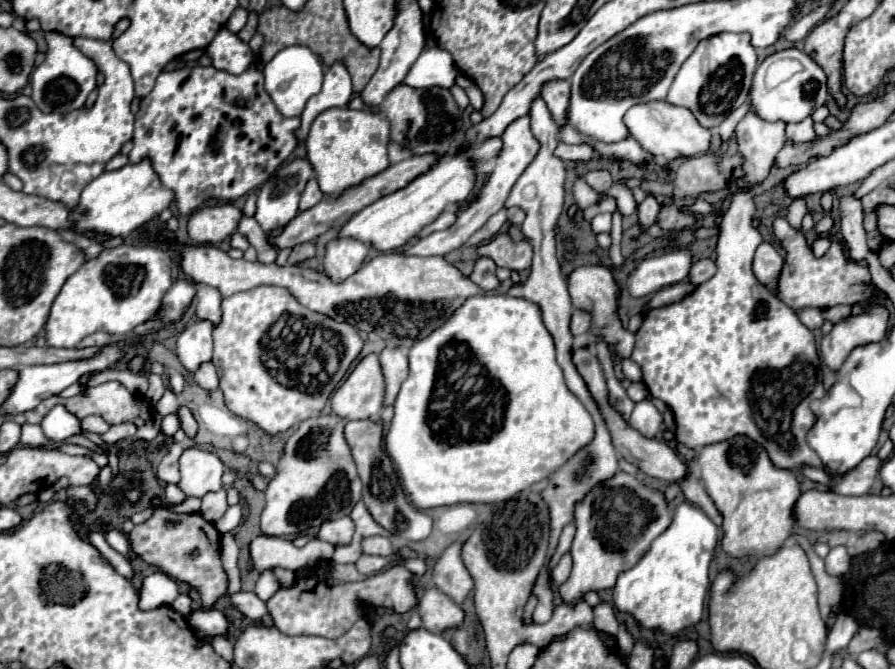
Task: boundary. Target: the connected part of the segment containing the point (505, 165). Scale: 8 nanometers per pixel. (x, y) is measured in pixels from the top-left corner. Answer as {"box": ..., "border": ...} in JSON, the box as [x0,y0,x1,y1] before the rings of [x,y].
{"box":[403,116,539,256],"border":[[[521,116],[521,118],[517,118],[515,122],[511,122],[511,124],[505,128],[501,140],[503,140],[503,150],[501,150],[499,156],[497,156],[497,166],[495,166],[495,170],[491,172],[487,184],[481,188],[481,192],[475,196],[475,200],[469,204],[469,208],[465,208],[465,210],[461,210],[461,212],[457,214],[457,222],[455,222],[451,228],[447,228],[447,230],[433,232],[433,234],[429,234],[427,238],[421,238],[417,244],[413,244],[413,246],[411,246],[407,252],[403,252],[403,254],[417,254],[417,256],[435,256],[435,254],[439,254],[439,256],[443,256],[443,254],[447,254],[447,252],[451,252],[451,250],[455,250],[455,248],[461,248],[461,246],[471,238],[473,232],[477,232],[495,212],[499,212],[499,210],[505,206],[505,200],[507,200],[513,184],[515,184],[517,178],[523,174],[523,170],[533,162],[533,158],[535,158],[535,154],[537,154],[537,150],[539,150],[539,142],[537,142],[537,140],[533,138],[533,134],[531,134],[529,116]]]}

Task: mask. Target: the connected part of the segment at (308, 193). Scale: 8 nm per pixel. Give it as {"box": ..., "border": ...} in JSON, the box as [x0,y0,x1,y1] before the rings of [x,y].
{"box":[299,178,323,210],"border":[[[311,178],[311,180],[307,182],[303,194],[301,194],[301,204],[299,204],[299,208],[301,208],[301,210],[307,210],[307,208],[319,204],[321,200],[323,200],[323,194],[321,194],[321,190],[319,190],[319,186],[317,186],[317,180]]]}

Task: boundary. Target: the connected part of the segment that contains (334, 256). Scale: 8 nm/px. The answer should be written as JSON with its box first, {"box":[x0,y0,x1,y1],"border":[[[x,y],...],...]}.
{"box":[325,238,367,282],"border":[[[353,238],[331,240],[325,248],[325,274],[333,282],[343,282],[353,276],[367,258],[367,246]]]}

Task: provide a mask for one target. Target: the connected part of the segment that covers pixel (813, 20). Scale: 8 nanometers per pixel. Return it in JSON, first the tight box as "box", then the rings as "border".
{"box":[782,6,829,42],"border":[[[821,6],[807,14],[807,16],[803,16],[803,18],[797,20],[796,23],[793,22],[785,29],[782,38],[791,42],[802,40],[808,35],[811,28],[821,21],[827,10],[829,10],[829,6]]]}

